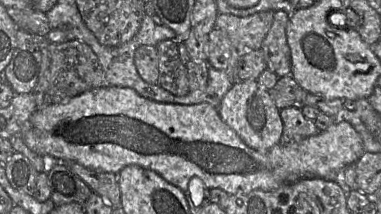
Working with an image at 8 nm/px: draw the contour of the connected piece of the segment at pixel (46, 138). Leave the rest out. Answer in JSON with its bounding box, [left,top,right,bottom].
[19,86,365,194]

